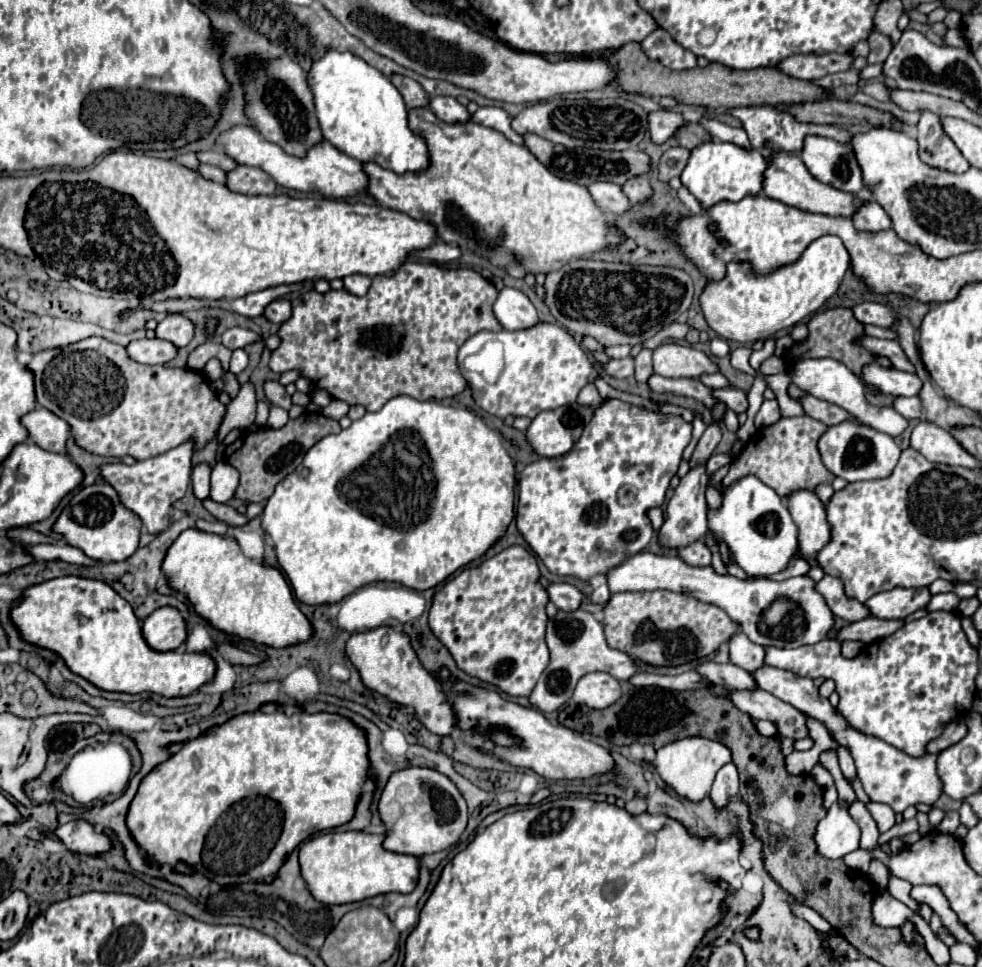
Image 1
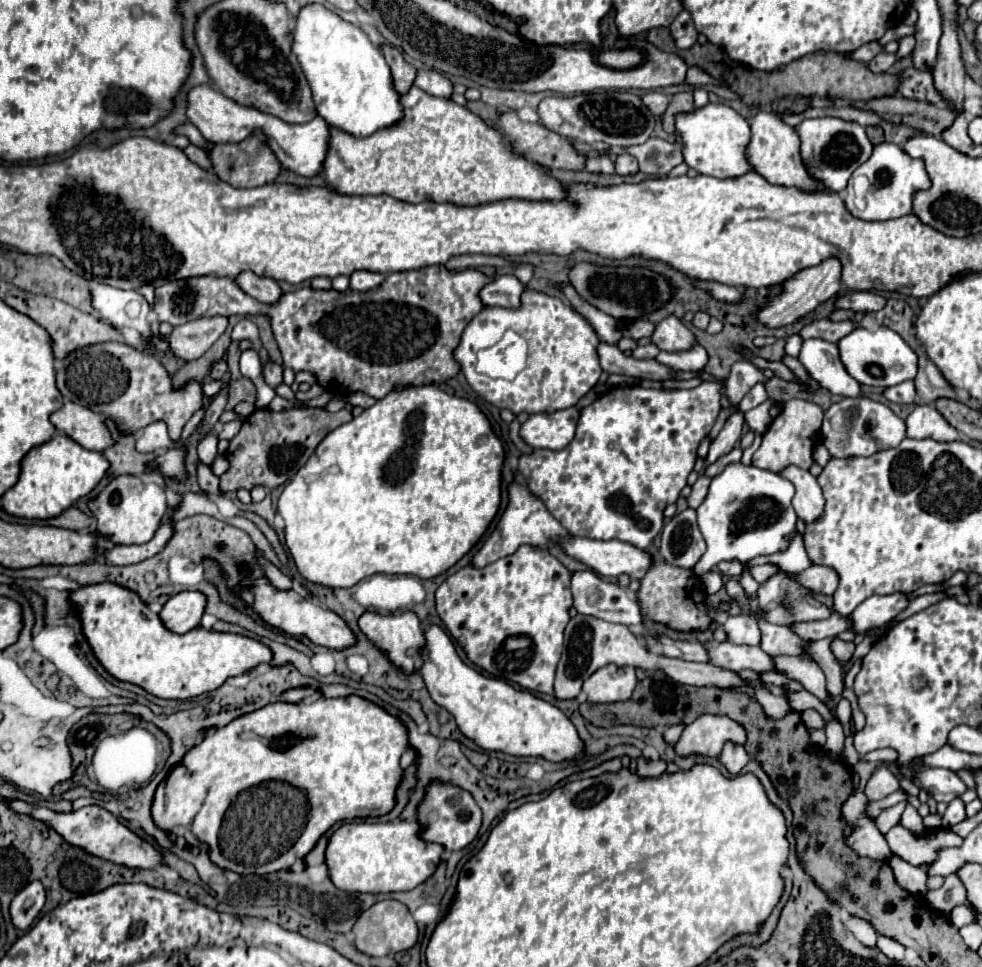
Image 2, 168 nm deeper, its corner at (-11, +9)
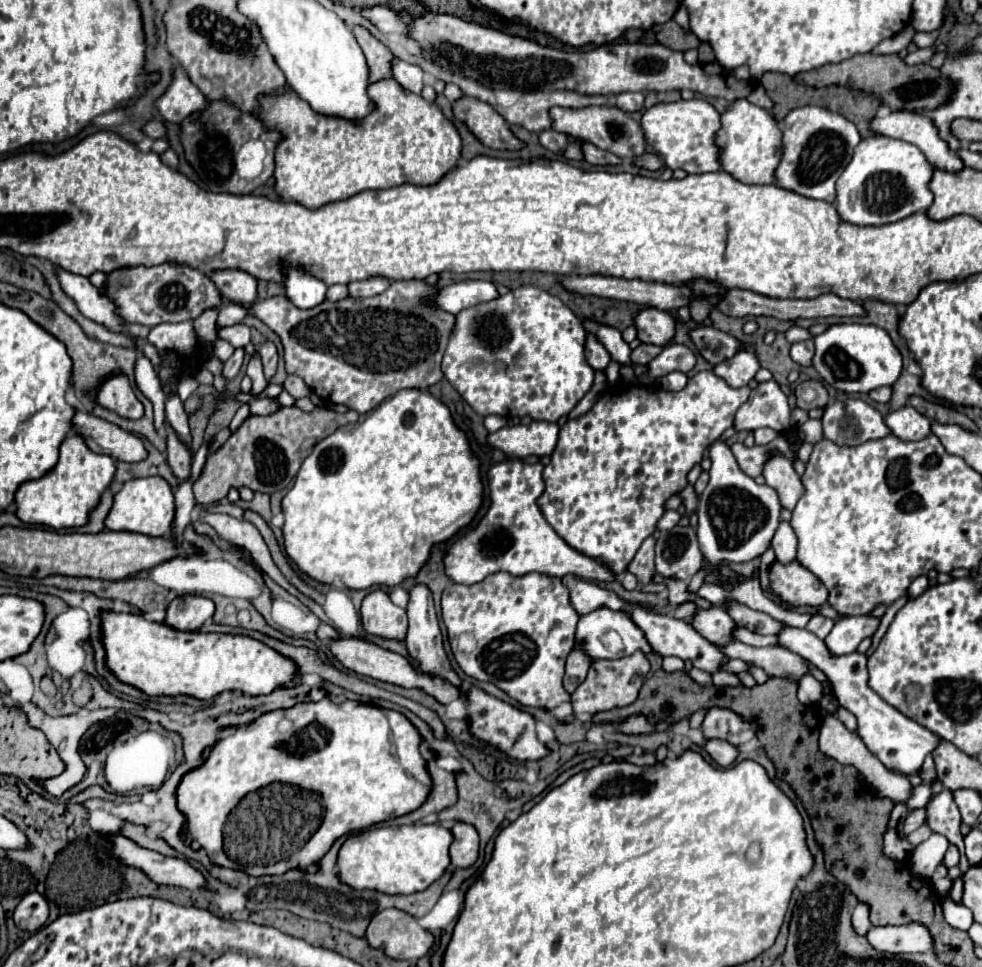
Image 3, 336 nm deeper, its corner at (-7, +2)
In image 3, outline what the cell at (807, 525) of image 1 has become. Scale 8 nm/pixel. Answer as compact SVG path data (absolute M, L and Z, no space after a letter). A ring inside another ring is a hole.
M775 453L763 471L763 477L767 473L767 485L775 487L779 491L779 499L785 509L793 511L797 501L803 497L805 487L801 483L801 477L795 473L791 461L783 459L783 455Z

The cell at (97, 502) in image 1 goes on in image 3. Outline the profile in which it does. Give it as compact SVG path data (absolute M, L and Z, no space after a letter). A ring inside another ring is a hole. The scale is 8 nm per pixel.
M161 477L131 479L121 487L119 493L115 493L113 507L105 517L105 527L109 531L133 531L151 537L169 537L173 513L175 513L173 493L165 479Z

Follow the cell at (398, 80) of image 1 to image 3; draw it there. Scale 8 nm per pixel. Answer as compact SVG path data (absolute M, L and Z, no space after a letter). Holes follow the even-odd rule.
M353 27L353 33L355 33L357 43L361 45L365 57L367 57L367 63L369 63L369 69L371 69L371 83L393 77L395 55L381 41L377 41L367 29Z

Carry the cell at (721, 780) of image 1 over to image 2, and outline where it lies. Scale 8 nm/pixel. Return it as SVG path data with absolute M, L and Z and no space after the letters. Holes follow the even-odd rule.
M727 742L723 746L723 752L719 754L719 760L731 774L737 774L749 762L749 754L745 752L745 748L741 744Z

